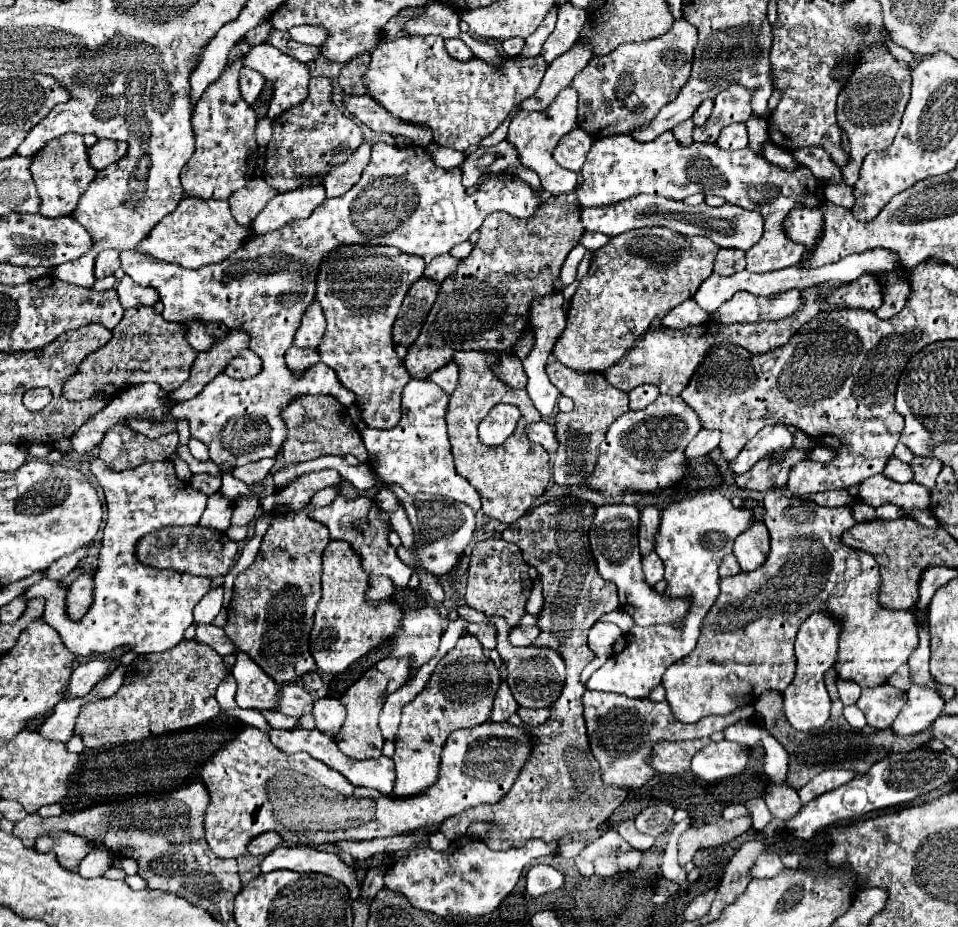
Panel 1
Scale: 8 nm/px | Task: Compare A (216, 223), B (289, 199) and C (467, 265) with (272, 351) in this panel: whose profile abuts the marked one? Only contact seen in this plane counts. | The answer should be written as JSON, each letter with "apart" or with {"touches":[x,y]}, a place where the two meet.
{"A":{"touches":[193,268]},"B":{"touches":[288,222]},"C":{"touches":[510,214]}}

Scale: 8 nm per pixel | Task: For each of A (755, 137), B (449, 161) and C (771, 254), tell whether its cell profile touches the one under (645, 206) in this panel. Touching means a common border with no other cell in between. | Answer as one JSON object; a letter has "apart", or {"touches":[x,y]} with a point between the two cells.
{"A":"apart","B":"apart","C":{"touches":[634,196]}}

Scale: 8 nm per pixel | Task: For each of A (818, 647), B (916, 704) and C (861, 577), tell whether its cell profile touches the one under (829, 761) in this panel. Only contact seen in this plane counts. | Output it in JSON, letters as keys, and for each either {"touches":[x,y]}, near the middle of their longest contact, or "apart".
{"A":{"touches":[815,727]},"B":{"touches":[907,735]},"C":{"touches":[764,692]}}

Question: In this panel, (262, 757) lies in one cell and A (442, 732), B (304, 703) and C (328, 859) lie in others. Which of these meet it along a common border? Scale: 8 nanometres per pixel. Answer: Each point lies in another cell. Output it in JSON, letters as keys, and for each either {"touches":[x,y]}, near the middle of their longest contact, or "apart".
{"A":{"touches":[440,762]},"B":"apart","C":{"touches":[297,843]}}

